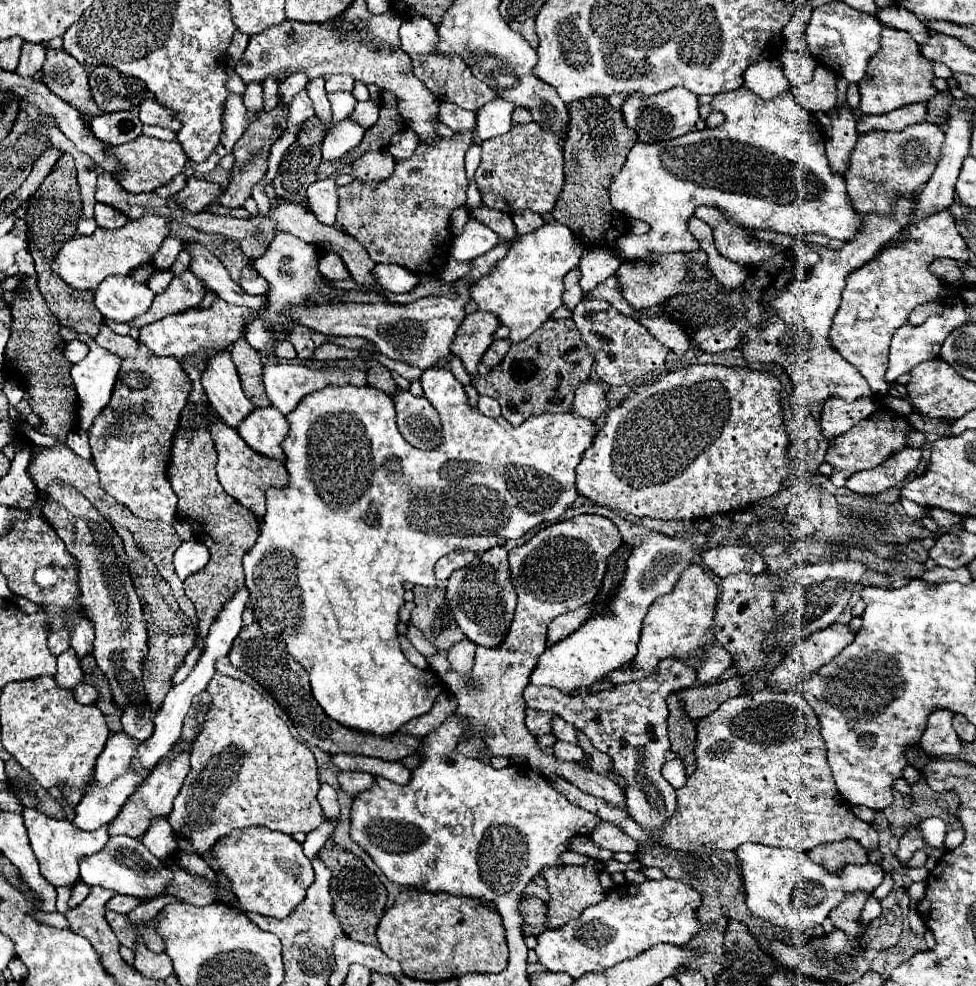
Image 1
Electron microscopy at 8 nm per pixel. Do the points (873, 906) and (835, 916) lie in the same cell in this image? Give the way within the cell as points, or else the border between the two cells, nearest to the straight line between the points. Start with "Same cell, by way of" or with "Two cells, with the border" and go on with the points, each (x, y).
Two cells, with the border (867, 926), (864, 926), (864, 924), (862, 924), (861, 922), (861, 913), (863, 912), (865, 903), (867, 902), (869, 895)

